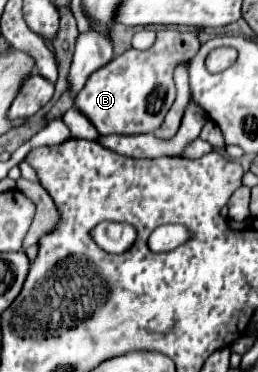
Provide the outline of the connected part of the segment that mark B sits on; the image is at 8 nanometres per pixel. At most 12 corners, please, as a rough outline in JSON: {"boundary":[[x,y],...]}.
{"boundary":[[162,29],[88,77],[76,107],[100,135],[152,133],[196,33]]}

